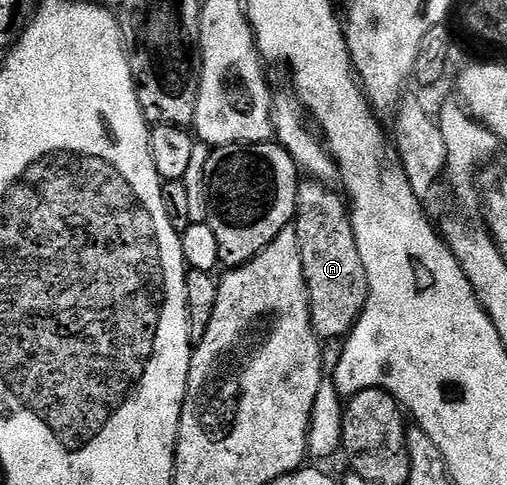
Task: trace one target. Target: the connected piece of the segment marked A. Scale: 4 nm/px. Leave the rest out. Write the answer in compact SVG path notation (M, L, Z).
M315 179L301 180L296 196L294 228L302 255L302 275L308 288L312 326L316 336L325 342L335 337L347 338L368 298L366 267L362 267L362 255L358 255L350 209L345 198L341 194L340 197L332 187Z

